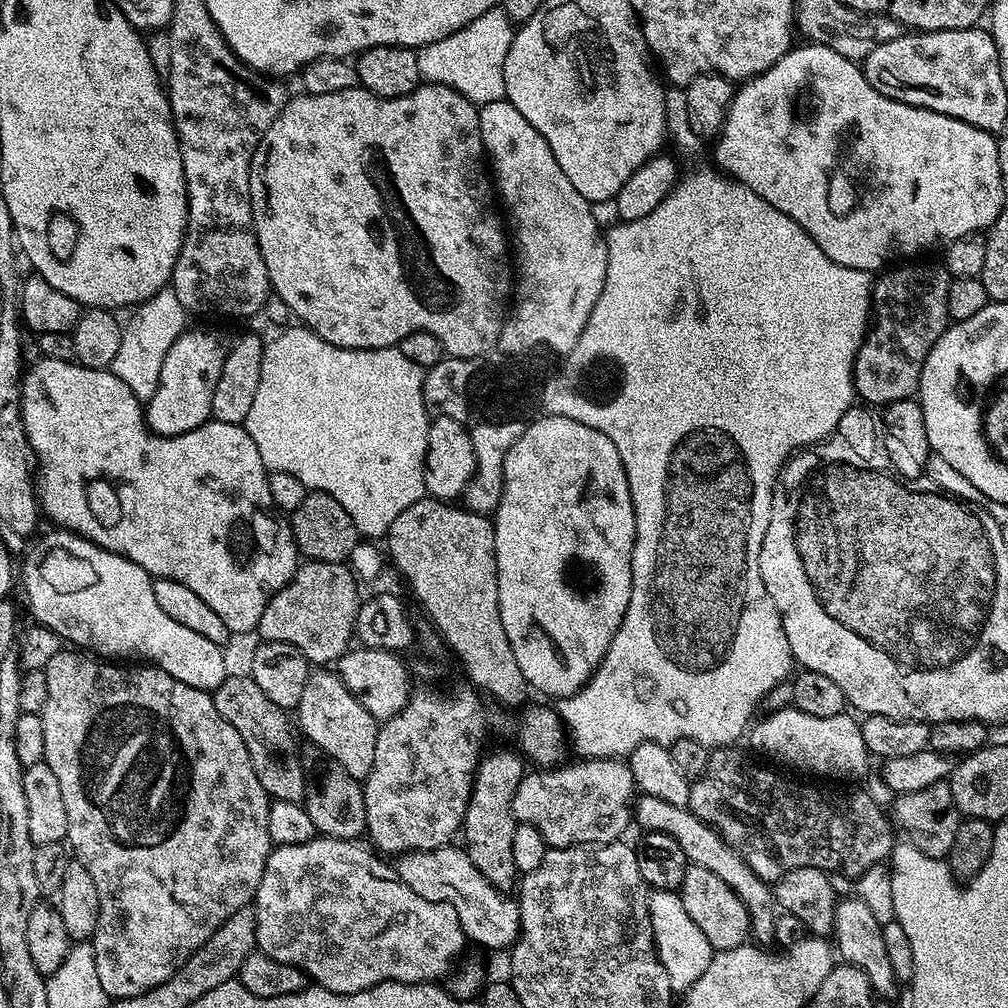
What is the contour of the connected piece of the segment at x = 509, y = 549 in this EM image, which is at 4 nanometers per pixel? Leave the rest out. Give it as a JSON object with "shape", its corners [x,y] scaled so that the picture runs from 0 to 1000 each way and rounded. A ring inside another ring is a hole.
{"shape":[[[543,411],[537,414],[537,417],[532,417],[529,421],[525,420],[521,424],[518,435],[514,435],[514,438],[510,438],[510,442],[502,450],[500,485],[496,500],[490,509],[494,601],[498,609],[498,621],[502,621],[502,633],[506,633],[510,653],[514,653],[514,661],[522,673],[525,684],[532,686],[533,683],[540,690],[559,692],[574,687],[580,677],[590,669],[609,629],[613,629],[613,621],[617,621],[617,613],[625,601],[627,588],[627,547],[631,537],[631,515],[621,466],[617,462],[617,454],[613,454],[613,446],[609,438],[605,438],[601,431],[585,423],[577,423],[577,419],[569,419],[569,415]]]}

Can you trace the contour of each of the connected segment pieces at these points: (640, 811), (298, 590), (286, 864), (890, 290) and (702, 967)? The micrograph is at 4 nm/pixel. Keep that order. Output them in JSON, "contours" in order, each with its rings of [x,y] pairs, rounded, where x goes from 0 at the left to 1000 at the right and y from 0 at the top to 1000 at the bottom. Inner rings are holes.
{"contours":[[[[636,789],[634,793],[630,795],[629,813],[632,818],[634,816],[636,817],[637,819],[636,822],[638,822],[639,825],[656,825],[657,827],[661,827],[665,831],[669,831],[677,839],[677,843],[681,847],[681,851],[683,852],[684,858],[691,857],[692,859],[696,859],[696,863],[704,863],[704,867],[712,867],[712,871],[716,871],[716,875],[720,875],[720,879],[724,879],[724,883],[728,883],[728,887],[732,887],[732,891],[736,895],[736,899],[740,899],[740,903],[742,904],[742,910],[744,911],[745,932],[749,934],[751,938],[762,938],[765,938],[767,934],[769,934],[769,915],[770,915],[770,910],[772,908],[772,898],[770,896],[770,891],[767,882],[764,880],[763,874],[757,873],[756,871],[752,871],[752,867],[748,867],[748,865],[744,863],[742,859],[740,859],[740,855],[738,854],[738,852],[735,851],[735,849],[733,849],[733,847],[731,847],[731,845],[727,843],[727,841],[722,840],[720,834],[718,834],[718,832],[714,830],[713,825],[711,825],[709,821],[706,821],[700,815],[696,815],[683,802],[674,802],[673,800],[665,800],[665,796],[661,796],[657,792],[649,792],[648,790],[641,790],[641,789]]],[[[306,556],[299,559],[290,570],[290,576],[267,593],[264,605],[260,605],[260,613],[253,624],[258,630],[257,634],[262,637],[275,635],[292,641],[306,654],[307,660],[328,660],[346,646],[351,635],[353,606],[359,598],[359,590],[357,591],[356,585],[353,584],[353,579],[355,580],[355,572],[344,559],[332,560],[318,556]]],[[[314,831],[308,835],[300,835],[296,839],[271,840],[262,860],[260,875],[256,875],[256,879],[252,883],[255,941],[276,954],[284,954],[288,958],[300,962],[303,969],[311,977],[327,982],[331,986],[355,986],[356,984],[363,984],[366,980],[375,978],[379,974],[427,976],[439,973],[439,968],[442,967],[441,969],[443,969],[449,963],[448,955],[459,946],[460,937],[462,938],[462,930],[454,911],[440,897],[432,897],[423,891],[419,891],[419,887],[411,887],[411,883],[407,883],[407,879],[399,876],[386,858],[384,861],[377,854],[380,852],[368,840],[362,839],[360,841],[359,838],[360,836],[352,833]]],[[[913,260],[882,265],[868,275],[863,324],[845,360],[849,391],[858,402],[880,403],[892,397],[906,396],[913,387],[919,351],[923,351],[927,339],[931,339],[942,320],[940,293],[946,275],[936,261],[909,261]]],[[[648,884],[643,890],[643,898],[651,945],[661,960],[668,983],[677,986],[700,964],[700,960],[706,953],[708,941],[704,938],[704,935],[700,935],[700,927],[692,923],[688,911],[681,907],[681,899],[677,899],[674,884]]]]}

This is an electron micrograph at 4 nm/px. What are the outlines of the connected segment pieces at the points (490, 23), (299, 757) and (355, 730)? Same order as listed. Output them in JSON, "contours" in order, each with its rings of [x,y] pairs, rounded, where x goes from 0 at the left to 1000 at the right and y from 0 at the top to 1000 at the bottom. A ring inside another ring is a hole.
{"contours":[[[[499,7],[482,10],[470,22],[435,42],[427,42],[413,52],[415,69],[426,83],[438,83],[454,89],[470,104],[501,98],[500,59],[508,45],[510,25]]],[[[228,669],[222,674],[220,681],[212,684],[209,691],[212,700],[216,700],[216,708],[220,708],[220,712],[224,712],[224,716],[228,716],[232,724],[236,724],[240,736],[244,736],[248,756],[252,756],[252,768],[256,768],[256,776],[260,776],[267,791],[270,794],[299,797],[304,785],[302,751],[295,723],[287,707],[283,703],[272,700],[272,696],[268,696],[264,688],[260,688],[256,677],[252,677],[246,669],[242,671]]],[[[310,665],[300,684],[300,692],[292,703],[297,725],[307,739],[317,743],[324,753],[335,756],[343,768],[358,776],[371,760],[371,736],[375,736],[375,716],[355,696],[355,692],[339,677],[331,665]],[[298,713],[298,718],[297,714]],[[303,730],[303,731],[302,731]]]]}

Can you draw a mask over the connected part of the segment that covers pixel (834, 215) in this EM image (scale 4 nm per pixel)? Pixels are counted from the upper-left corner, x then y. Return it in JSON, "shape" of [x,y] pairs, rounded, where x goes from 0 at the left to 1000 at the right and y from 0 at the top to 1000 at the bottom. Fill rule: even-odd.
{"shape":[[[798,42],[795,45],[795,48],[794,45],[787,46],[779,56],[772,58],[772,62],[768,62],[768,65],[764,65],[745,79],[737,80],[729,88],[726,103],[718,118],[718,125],[708,139],[710,142],[708,163],[713,170],[748,188],[748,192],[760,196],[760,200],[764,200],[768,208],[776,208],[776,212],[788,216],[788,220],[792,220],[792,224],[796,224],[796,228],[800,228],[804,236],[808,236],[808,240],[815,244],[815,252],[819,252],[819,256],[835,264],[843,264],[847,268],[866,272],[872,271],[882,260],[889,260],[894,256],[909,256],[912,255],[909,254],[912,250],[917,250],[920,246],[932,247],[946,240],[946,236],[979,228],[990,216],[990,212],[997,209],[998,188],[994,185],[992,145],[985,132],[970,125],[962,125],[950,117],[942,117],[938,113],[908,107],[887,97],[879,97],[871,93],[871,89],[867,89],[863,81],[859,81],[856,66],[850,61],[835,58],[835,54],[831,54],[831,50],[823,50],[823,46],[805,42]]]}

